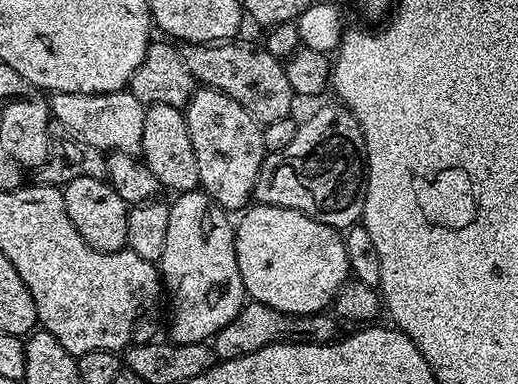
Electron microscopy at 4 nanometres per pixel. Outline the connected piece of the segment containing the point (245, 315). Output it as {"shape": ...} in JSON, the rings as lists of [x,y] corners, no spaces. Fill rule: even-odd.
{"shape":[[[261,301],[244,302],[242,309],[215,334],[213,346],[216,360],[236,359],[249,353],[257,353],[257,349],[265,349],[269,345],[282,343],[333,343],[340,338],[341,323],[334,314],[294,315],[281,313],[279,307],[270,307]]]}

